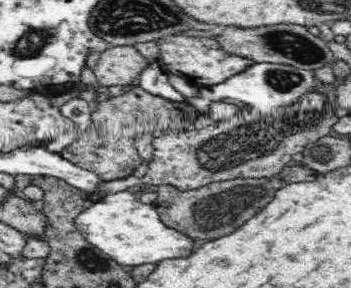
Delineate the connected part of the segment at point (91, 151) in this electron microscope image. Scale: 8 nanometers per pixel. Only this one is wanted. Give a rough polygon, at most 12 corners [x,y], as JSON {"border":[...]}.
{"border":[[136,87],[99,103],[61,155],[104,181],[143,162],[143,133],[182,132],[199,111]]}

